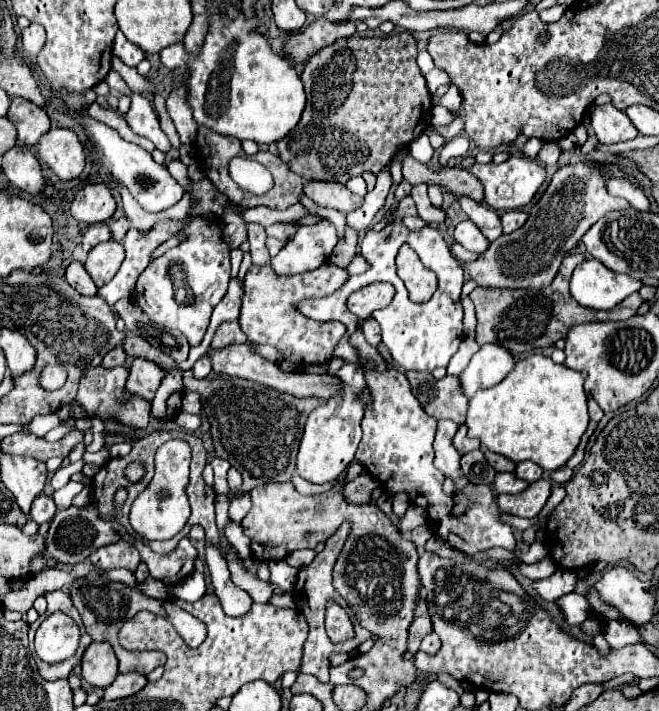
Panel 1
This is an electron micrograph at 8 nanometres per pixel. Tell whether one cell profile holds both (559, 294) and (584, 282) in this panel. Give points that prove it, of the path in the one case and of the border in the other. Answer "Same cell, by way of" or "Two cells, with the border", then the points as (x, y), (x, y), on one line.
Two cells, with the border (585, 259), (574, 268), (570, 278), (570, 294), (576, 302), (596, 310), (609, 310), (615, 308), (628, 296), (638, 293)

